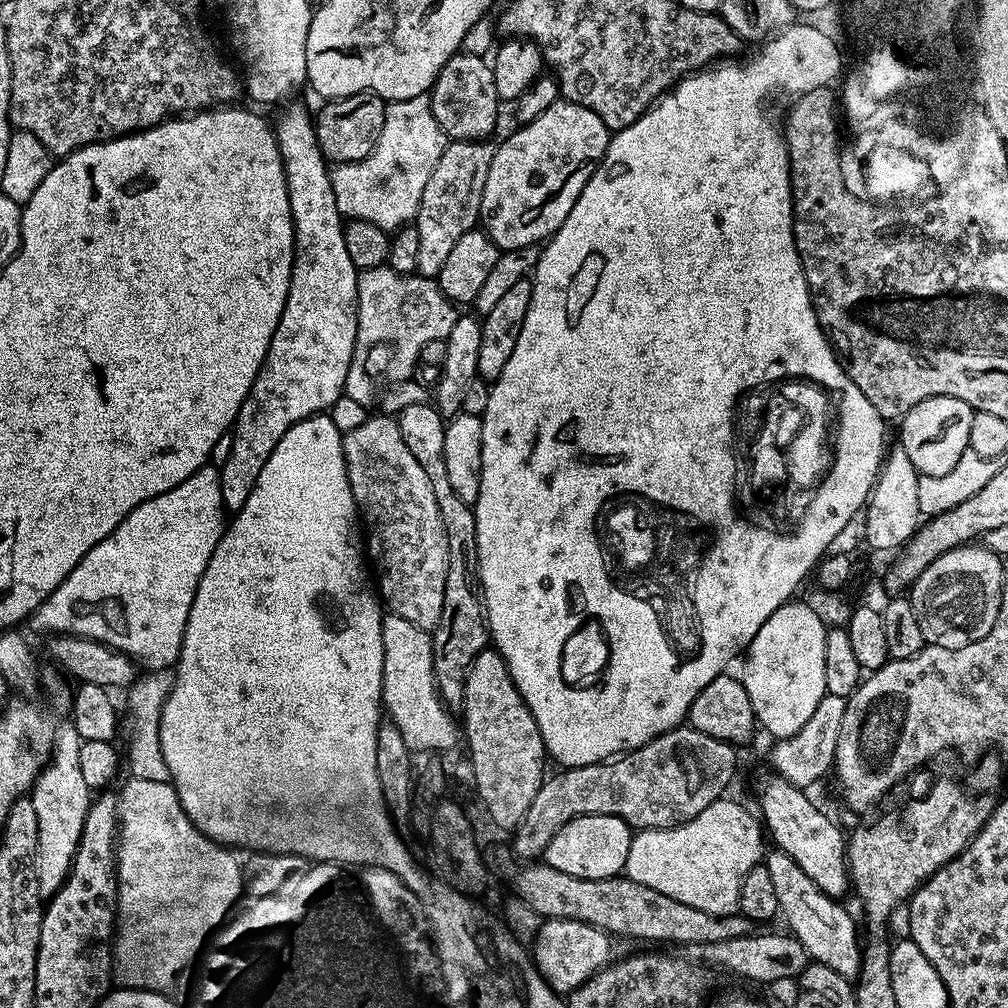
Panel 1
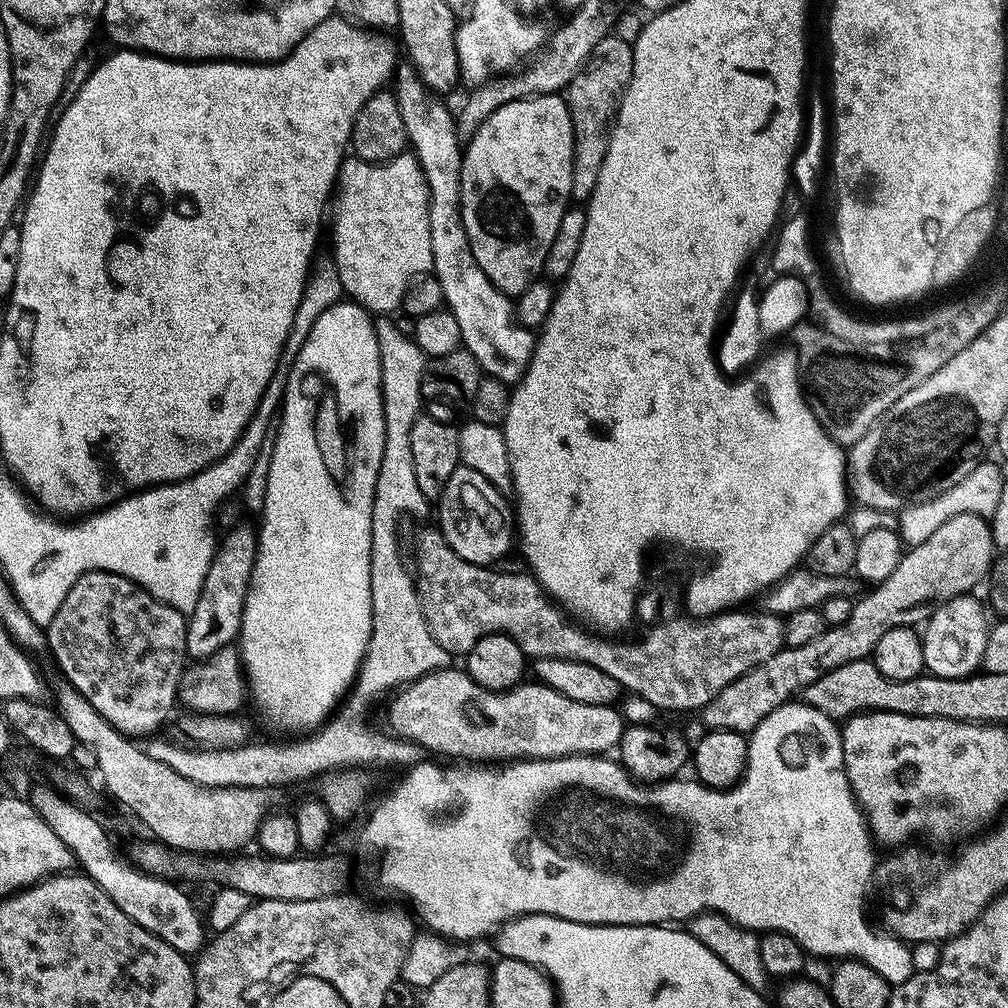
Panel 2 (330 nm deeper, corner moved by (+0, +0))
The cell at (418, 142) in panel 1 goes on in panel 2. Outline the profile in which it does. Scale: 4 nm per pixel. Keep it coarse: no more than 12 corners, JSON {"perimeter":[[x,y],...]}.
{"perimeter":[[412,154],[341,163],[330,256],[372,314],[432,272]]}

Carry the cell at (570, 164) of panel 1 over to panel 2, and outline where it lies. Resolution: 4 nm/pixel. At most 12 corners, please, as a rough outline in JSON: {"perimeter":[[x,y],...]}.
{"perimeter":[[567,99],[463,145],[462,222],[500,292],[541,279],[570,207]]}

